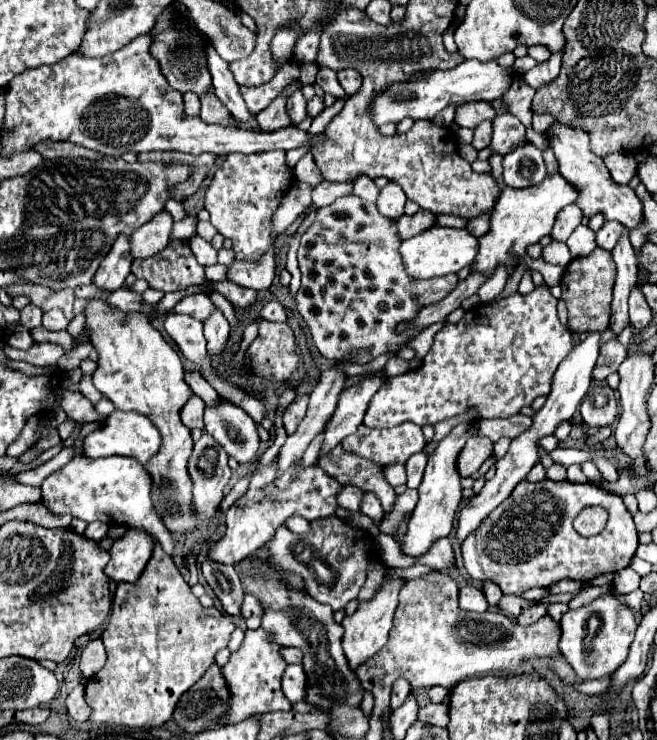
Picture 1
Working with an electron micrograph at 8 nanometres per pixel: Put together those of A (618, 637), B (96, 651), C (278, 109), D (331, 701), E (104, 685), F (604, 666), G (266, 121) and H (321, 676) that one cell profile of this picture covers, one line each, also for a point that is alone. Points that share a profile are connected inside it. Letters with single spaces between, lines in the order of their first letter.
A F
B
C G
D H
E

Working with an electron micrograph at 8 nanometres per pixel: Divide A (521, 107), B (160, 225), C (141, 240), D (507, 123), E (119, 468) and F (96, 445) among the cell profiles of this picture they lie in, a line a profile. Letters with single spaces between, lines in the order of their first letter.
A
B C
D
E
F

